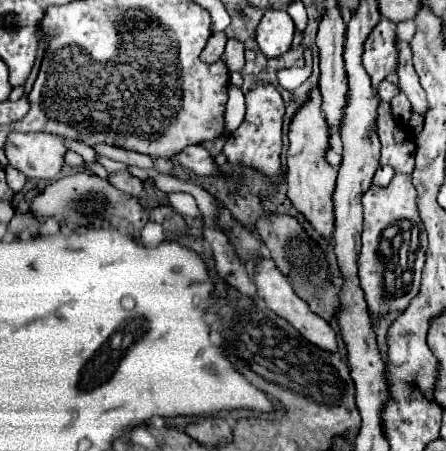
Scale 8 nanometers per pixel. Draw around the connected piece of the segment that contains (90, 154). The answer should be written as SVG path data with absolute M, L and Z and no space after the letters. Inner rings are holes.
M63 137L65 146L68 150L72 150L78 154L80 154L86 163L95 163L96 157L98 154L95 152L93 148L86 145L84 142L80 142L78 140L70 139L67 137Z

